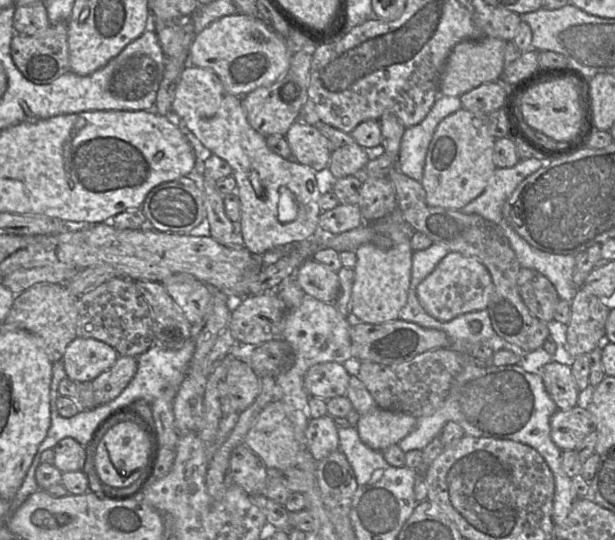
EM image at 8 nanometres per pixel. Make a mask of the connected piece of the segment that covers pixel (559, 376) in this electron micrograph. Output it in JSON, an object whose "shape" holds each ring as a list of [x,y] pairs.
{"shape":[[[551,361],[542,368],[540,376],[558,410],[566,411],[577,406],[580,391],[569,365]]]}

